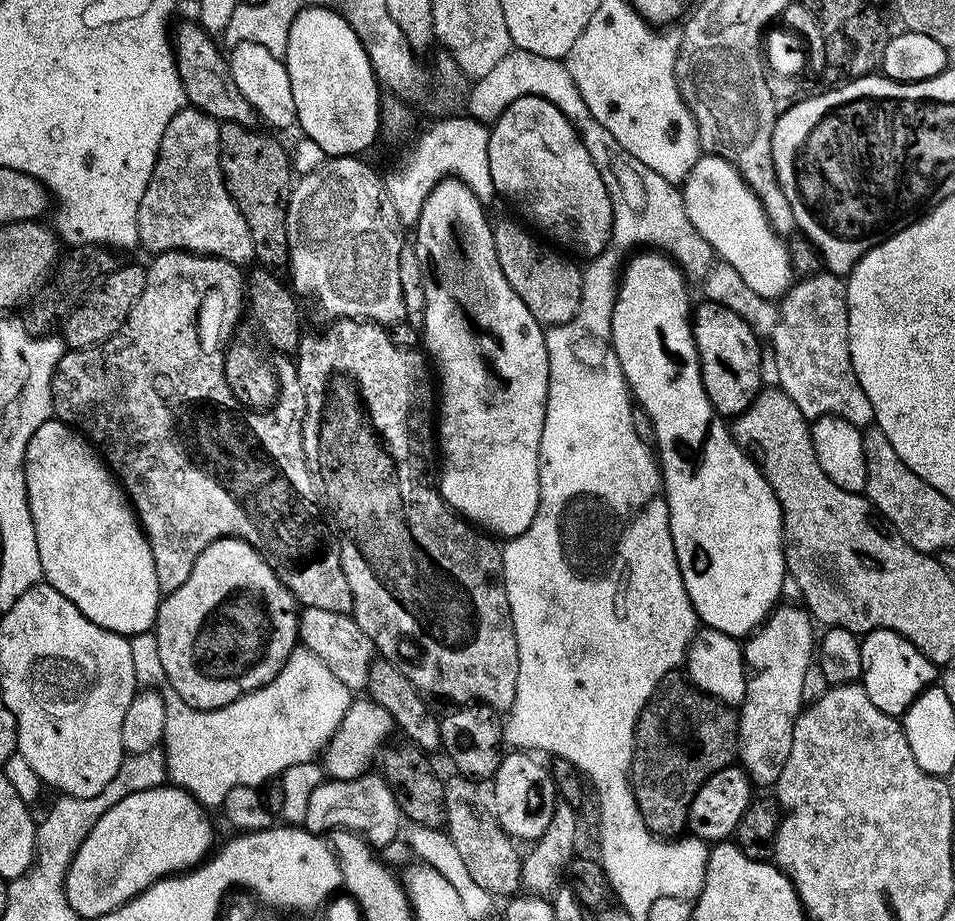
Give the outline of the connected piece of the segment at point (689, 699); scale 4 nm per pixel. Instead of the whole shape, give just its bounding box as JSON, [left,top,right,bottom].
[630,674,740,838]

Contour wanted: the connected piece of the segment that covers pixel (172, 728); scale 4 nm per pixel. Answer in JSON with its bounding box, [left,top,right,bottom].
[159,646,354,809]

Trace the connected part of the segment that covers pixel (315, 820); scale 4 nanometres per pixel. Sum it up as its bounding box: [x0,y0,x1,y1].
[303,774,402,850]

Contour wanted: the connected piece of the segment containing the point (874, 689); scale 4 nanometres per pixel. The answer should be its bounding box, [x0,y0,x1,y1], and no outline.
[860,628,938,718]

